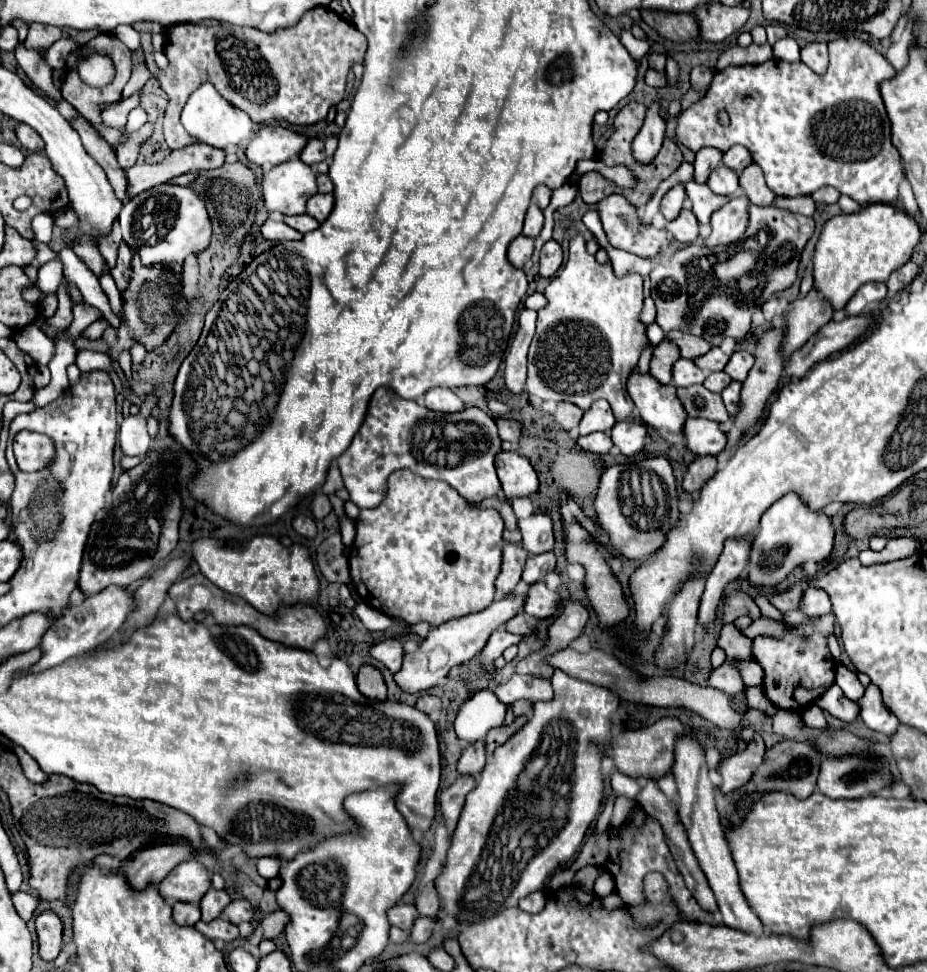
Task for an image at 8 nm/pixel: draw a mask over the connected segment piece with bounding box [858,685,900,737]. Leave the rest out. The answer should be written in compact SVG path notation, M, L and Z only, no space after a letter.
M868 685L864 697L858 701L860 707L860 717L864 721L864 725L872 731L884 733L884 735L892 735L898 729L898 719L894 713L890 713L890 709L884 705L882 701L882 693L876 685Z

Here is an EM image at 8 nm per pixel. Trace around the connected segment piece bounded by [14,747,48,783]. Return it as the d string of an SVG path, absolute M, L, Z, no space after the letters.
M14 747L14 751L16 751L18 759L20 759L20 765L22 765L24 775L26 775L32 783L44 783L44 781L48 779L48 775L40 769L40 765L38 765L34 759L30 759L30 755L26 755L20 747Z

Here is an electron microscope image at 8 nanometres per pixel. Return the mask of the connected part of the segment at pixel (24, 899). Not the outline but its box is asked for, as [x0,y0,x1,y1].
[12,891,40,921]

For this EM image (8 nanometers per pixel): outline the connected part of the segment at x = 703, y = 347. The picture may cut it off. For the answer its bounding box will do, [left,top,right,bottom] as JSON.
[666,331,710,359]

